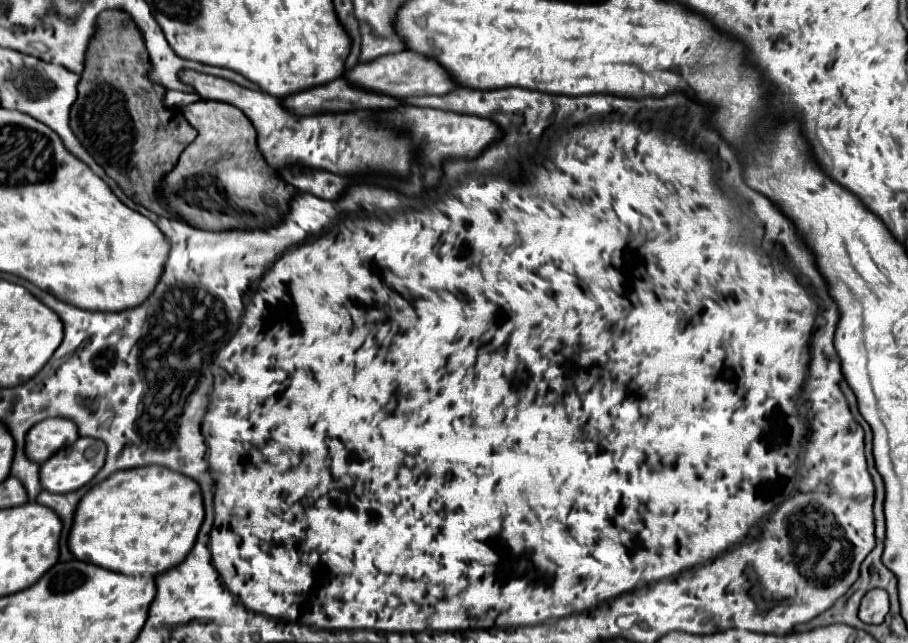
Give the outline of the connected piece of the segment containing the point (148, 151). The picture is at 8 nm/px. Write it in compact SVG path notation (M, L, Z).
M105 10L95 24L93 40L85 52L85 68L77 84L79 96L69 112L69 126L89 154L105 168L119 188L137 204L173 218L157 202L157 186L177 164L179 154L197 136L183 118L183 128L175 128L173 110L163 104L165 90L147 80L149 56L141 32L123 10Z

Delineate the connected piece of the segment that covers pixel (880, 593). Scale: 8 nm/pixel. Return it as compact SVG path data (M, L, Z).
M869 590L859 608L859 620L865 624L881 624L889 613L889 596L885 590Z

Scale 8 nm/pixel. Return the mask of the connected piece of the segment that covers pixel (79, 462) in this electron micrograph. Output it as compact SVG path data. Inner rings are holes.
M79 438L73 446L67 446L59 450L55 456L51 456L47 462L41 464L41 484L45 490L55 492L55 494L65 494L79 490L85 486L105 464L107 456L107 446L97 440L97 438Z

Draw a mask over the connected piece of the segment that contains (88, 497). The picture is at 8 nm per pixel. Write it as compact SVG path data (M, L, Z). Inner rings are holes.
M165 466L119 470L95 484L79 502L69 548L77 560L131 576L157 576L181 564L203 524L203 496L193 478Z

